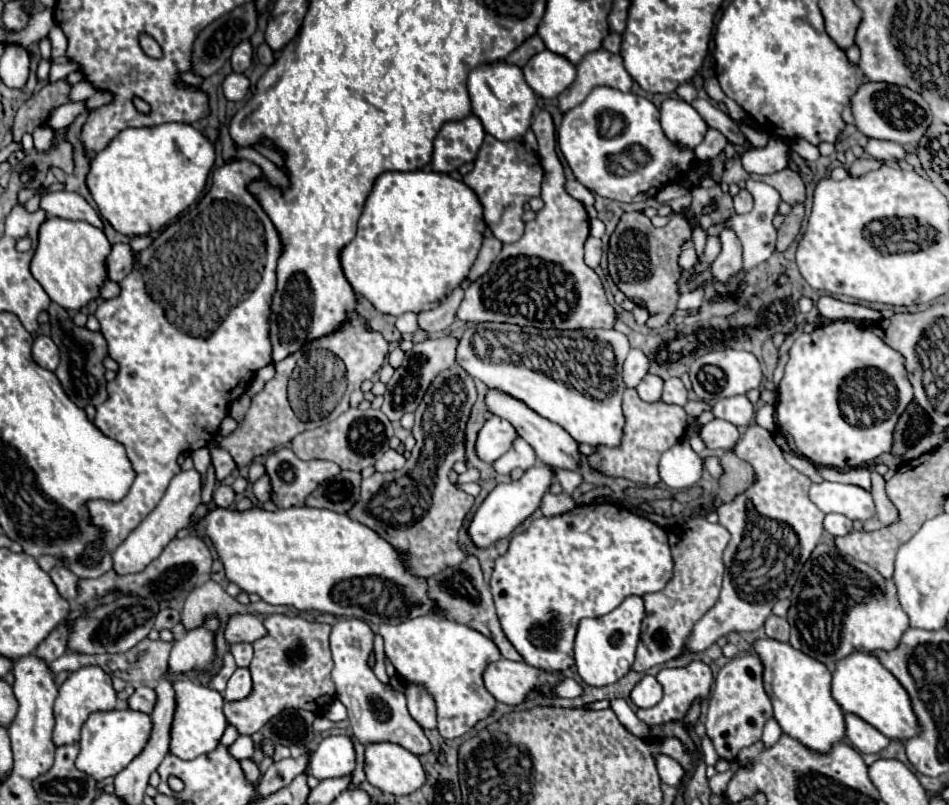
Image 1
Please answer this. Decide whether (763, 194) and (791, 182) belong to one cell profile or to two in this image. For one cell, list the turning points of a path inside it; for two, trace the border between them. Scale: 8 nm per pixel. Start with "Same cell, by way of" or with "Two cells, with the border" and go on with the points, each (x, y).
Two cells, with the border (750, 179), (769, 184), (770, 186), (772, 186), (772, 188), (775, 188), (777, 190), (777, 193), (780, 194), (783, 201)

